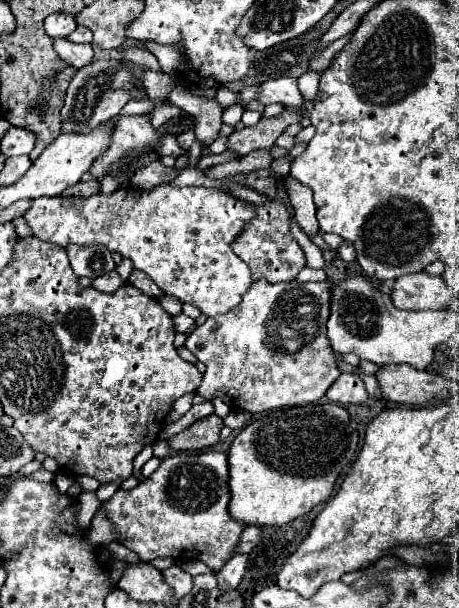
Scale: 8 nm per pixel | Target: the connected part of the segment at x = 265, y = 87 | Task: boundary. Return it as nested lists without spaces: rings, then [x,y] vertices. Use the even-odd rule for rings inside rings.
[[[280,77],[280,79],[264,81],[264,83],[260,85],[258,103],[264,105],[264,107],[268,107],[268,105],[272,105],[272,103],[302,107],[302,95],[300,95],[300,91],[298,91],[296,79],[294,79],[294,77]]]

